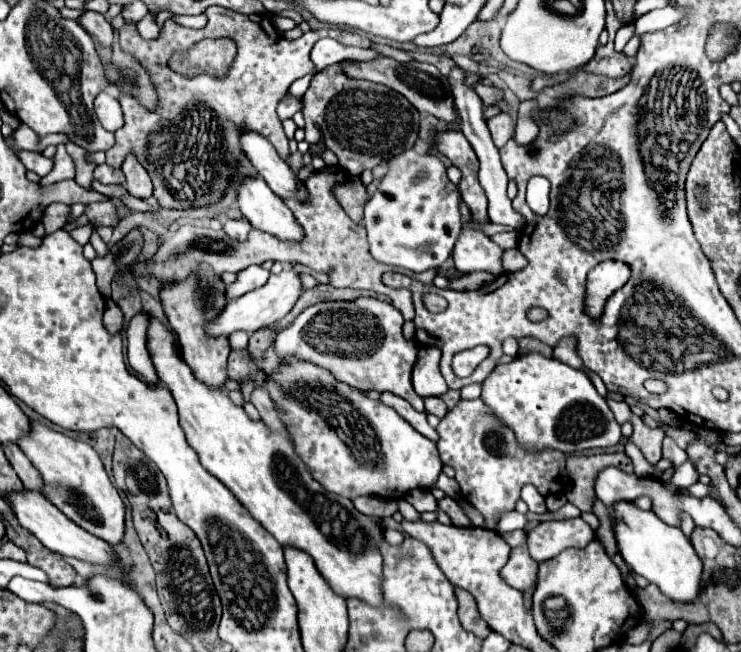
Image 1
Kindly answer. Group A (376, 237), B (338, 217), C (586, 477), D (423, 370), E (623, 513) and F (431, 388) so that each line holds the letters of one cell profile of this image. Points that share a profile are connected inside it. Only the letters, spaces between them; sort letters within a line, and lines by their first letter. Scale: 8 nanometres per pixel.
A
B
C
D F
E

